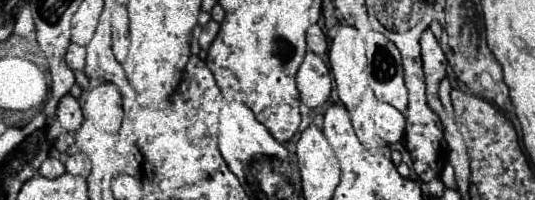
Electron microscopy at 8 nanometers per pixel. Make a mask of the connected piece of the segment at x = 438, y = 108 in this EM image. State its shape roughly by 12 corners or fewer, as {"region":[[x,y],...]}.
{"region":[[427,28],[421,36],[421,58],[429,106],[443,118],[439,82],[447,58]]}

